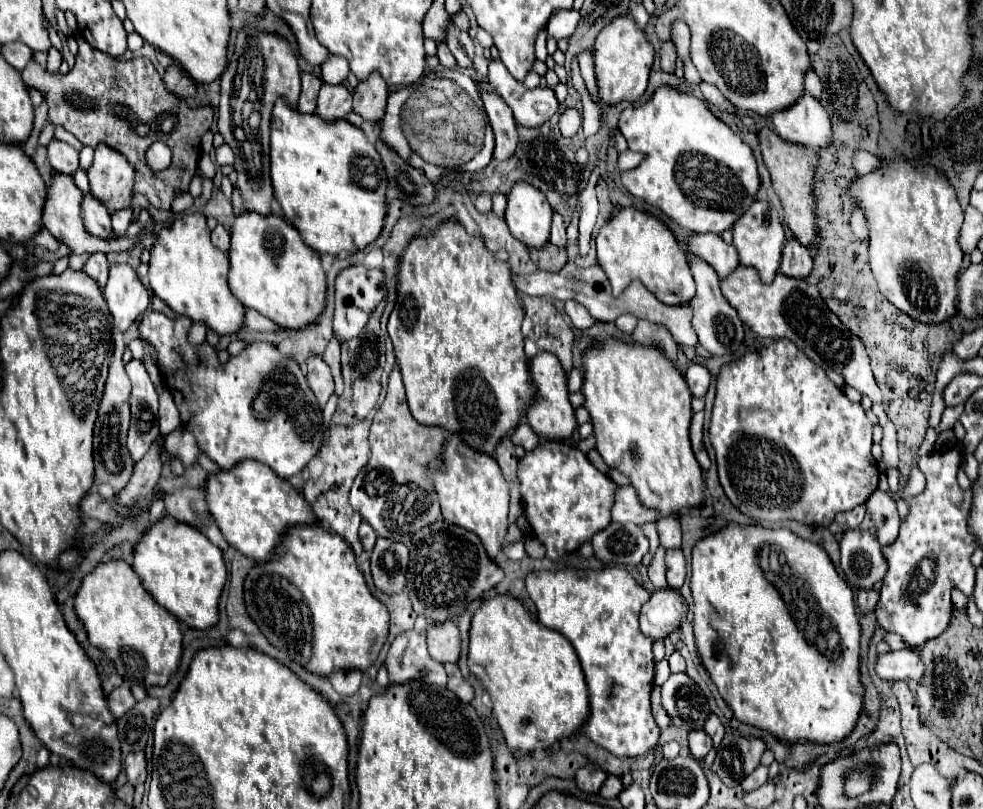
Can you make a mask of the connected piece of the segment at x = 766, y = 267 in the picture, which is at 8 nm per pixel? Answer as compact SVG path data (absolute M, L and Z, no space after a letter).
M753 201L747 213L743 213L735 221L731 231L733 231L733 245L739 253L739 261L743 263L743 267L755 267L761 273L763 281L773 281L775 273L779 271L781 251L785 243L785 233L779 213L767 201Z

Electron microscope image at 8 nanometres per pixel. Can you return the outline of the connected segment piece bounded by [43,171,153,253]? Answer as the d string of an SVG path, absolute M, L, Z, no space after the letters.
M51 173L51 181L47 185L47 199L45 199L45 207L43 207L43 225L59 239L63 241L65 245L69 245L75 253L97 253L97 251L103 253L121 252L134 249L137 244L142 244L147 247L147 250L151 249L151 241L153 241L153 233L147 233L147 237L138 235L134 238L120 238L116 241L107 242L99 237L93 237L85 231L83 223L81 223L81 191L79 187L75 185L73 177L65 177L65 173Z

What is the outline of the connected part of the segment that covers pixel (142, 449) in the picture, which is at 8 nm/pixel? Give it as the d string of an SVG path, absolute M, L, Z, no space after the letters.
M131 359L125 365L127 375L131 377L131 433L129 433L129 453L139 461L149 447L159 437L159 403L153 383L145 371L145 365L137 359Z

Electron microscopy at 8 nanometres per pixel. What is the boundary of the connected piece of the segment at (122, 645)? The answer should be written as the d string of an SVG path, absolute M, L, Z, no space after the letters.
M109 559L105 563L99 563L89 575L83 577L81 587L75 595L75 611L87 631L89 643L103 651L117 667L119 675L131 683L141 683L145 687L153 685L167 685L169 675L175 673L179 659L181 659L181 631L177 619L167 613L167 609L159 607L159 603L153 601L153 597L143 589L141 579L133 571L133 567L121 559Z

